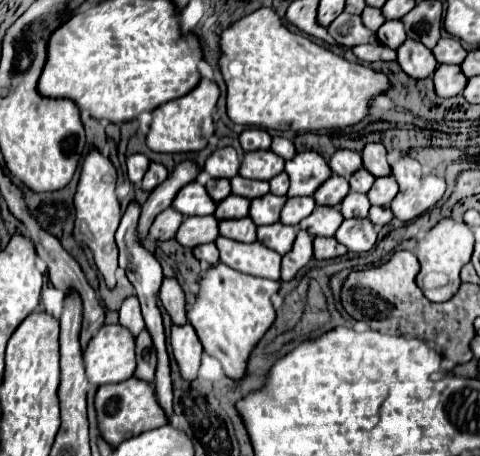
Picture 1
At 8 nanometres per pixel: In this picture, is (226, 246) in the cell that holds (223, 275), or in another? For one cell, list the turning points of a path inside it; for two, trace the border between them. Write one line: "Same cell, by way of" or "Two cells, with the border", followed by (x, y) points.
Two cells, with the border (219, 261), (238, 272), (278, 281)

